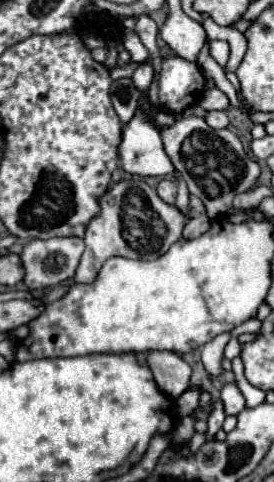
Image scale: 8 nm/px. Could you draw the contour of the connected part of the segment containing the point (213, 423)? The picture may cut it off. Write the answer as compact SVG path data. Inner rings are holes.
M216 401L216 403L214 403L214 409L212 409L210 417L208 417L208 435L216 435L216 431L222 429L224 417L226 417L226 413L224 413L224 409L222 409L222 403Z

